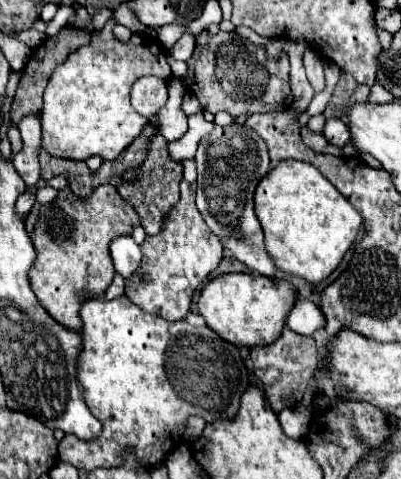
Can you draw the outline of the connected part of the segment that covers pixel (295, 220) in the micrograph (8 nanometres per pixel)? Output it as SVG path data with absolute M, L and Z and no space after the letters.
M293 159L281 161L261 179L255 191L255 213L265 233L265 247L275 259L275 265L309 283L321 283L337 269L363 221L357 209L351 207L317 167Z

